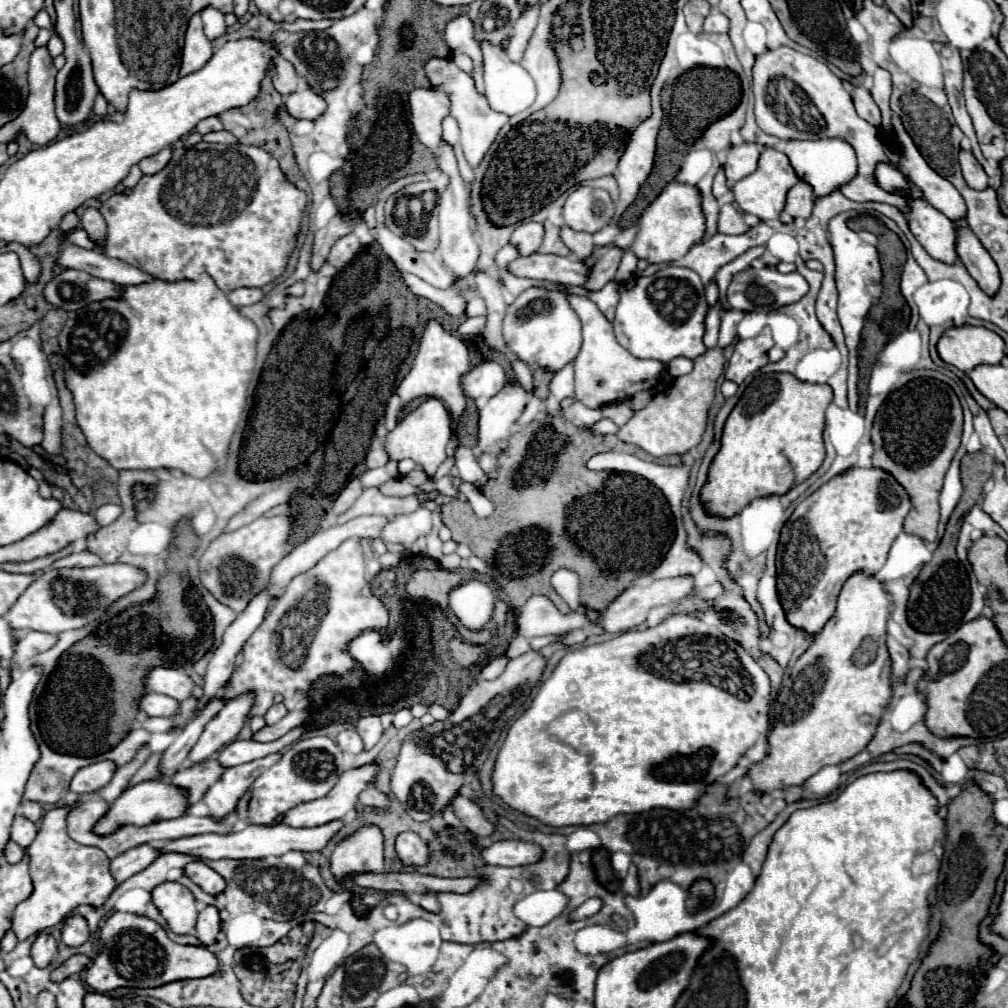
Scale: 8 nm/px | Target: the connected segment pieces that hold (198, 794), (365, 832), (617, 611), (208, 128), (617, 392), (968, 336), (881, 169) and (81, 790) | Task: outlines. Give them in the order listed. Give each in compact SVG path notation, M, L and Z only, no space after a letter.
M210 759L210 761L204 761L202 765L194 765L190 769L176 771L168 781L172 785L188 789L188 793L190 793L188 801L190 801L190 805L194 805L222 777L224 771L226 771L226 767L222 767L218 761Z
M370 825L338 843L330 857L330 869L338 883L352 873L384 873L380 829Z
M646 575L646 577L640 577L630 589L626 589L616 601L612 601L610 607L602 613L600 621L596 619L596 611L588 611L586 615L592 621L596 621L598 625L602 625L608 633L622 633L622 631L628 631L632 627L642 625L652 607L676 603L676 601L684 599L686 595L690 595L692 589L694 589L694 575L680 575L680 577L672 577L672 579L652 579Z
M208 117L208 119L202 119L198 125L196 125L196 131L200 135L206 135L206 133L212 133L212 131L220 131L222 125L220 125L220 119L218 117Z
M566 295L566 297L582 321L582 349L574 361L578 401L582 401L588 407L610 405L624 401L638 391L654 389L662 381L666 373L666 365L654 359L632 357L632 353L628 353L628 349L624 349L616 341L616 335L612 333L612 323L606 321L606 317L600 313L596 303L578 295Z
M952 327L938 341L940 357L970 373L982 363L998 365L1006 357L1004 339L986 327Z
M880 163L876 167L876 181L882 189L894 191L894 193L906 193L908 191L908 177L898 167L898 163Z
M98 761L94 765L82 767L74 775L74 779L70 783L70 791L76 795L84 795L84 793L102 789L104 785L110 783L114 771L116 771L116 765L112 761Z

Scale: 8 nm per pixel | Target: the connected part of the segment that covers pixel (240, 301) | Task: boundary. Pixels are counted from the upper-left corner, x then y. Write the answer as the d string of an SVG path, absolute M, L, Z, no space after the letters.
M234 289L228 293L228 301L234 307L244 307L244 305L254 305L258 301L264 299L264 291L262 289Z

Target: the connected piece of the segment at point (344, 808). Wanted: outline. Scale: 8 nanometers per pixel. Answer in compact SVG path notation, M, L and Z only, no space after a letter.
M372 761L372 763L366 763L362 767L356 767L356 769L342 773L338 783L334 785L334 789L326 797L320 797L316 801L308 801L308 803L302 803L302 805L290 809L284 817L280 817L278 823L286 823L290 827L316 827L316 825L324 825L324 823L332 821L332 819L342 819L346 813L350 813L358 807L358 795L374 783L374 777L378 775L380 769L382 769L382 765Z

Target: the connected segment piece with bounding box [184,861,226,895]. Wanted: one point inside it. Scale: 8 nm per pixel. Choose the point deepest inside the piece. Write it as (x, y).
(198, 871)

